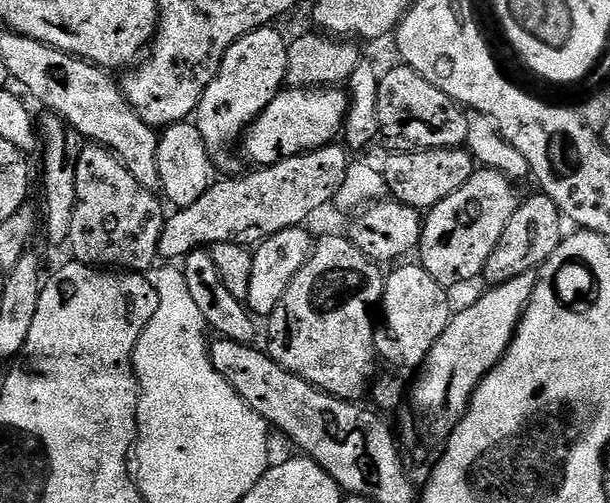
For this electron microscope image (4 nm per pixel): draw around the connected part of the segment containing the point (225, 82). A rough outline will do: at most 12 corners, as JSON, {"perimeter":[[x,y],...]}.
{"perimeter":[[252,30],[223,56],[195,125],[214,167],[280,94],[287,38]]}

